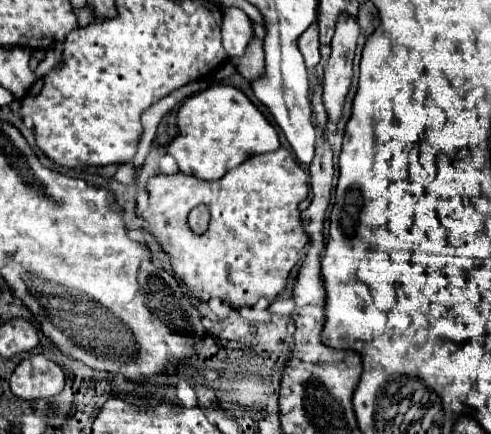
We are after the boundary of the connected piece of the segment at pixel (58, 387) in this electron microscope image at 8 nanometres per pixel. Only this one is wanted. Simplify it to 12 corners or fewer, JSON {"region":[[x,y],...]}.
{"region":[[42,356],[20,362],[10,388],[24,400],[56,396],[64,372]]}

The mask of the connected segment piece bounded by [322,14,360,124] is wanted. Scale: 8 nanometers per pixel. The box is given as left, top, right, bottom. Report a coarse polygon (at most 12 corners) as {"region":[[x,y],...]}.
{"region":[[342,14],[324,66],[322,102],[336,124],[352,82],[358,22]]}

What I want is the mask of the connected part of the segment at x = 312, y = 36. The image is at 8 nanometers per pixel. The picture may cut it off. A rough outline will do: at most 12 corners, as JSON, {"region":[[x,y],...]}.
{"region":[[318,24],[300,36],[298,46],[308,70],[320,62]]}

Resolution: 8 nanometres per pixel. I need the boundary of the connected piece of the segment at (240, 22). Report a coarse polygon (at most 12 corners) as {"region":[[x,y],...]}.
{"region":[[222,6],[222,44],[230,58],[244,54],[252,32],[240,8]]}

